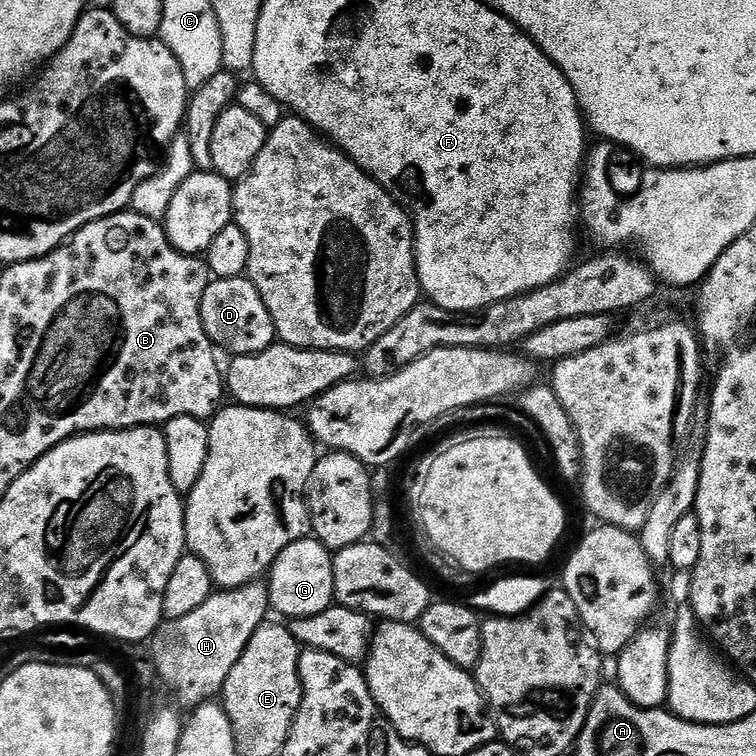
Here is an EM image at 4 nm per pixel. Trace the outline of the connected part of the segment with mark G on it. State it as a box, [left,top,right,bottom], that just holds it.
[266,538,336,620]

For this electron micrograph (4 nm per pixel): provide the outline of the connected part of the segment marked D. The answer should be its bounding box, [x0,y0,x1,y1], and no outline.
[202,276,277,356]

